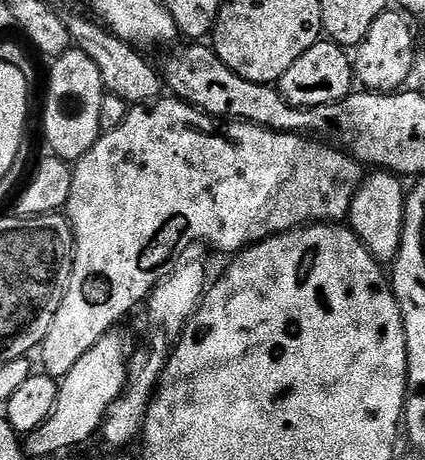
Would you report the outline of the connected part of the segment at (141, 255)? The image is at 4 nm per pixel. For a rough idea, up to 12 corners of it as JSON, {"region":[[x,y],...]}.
{"region":[[174,96],[74,163],[42,373],[190,246],[342,223],[350,154]]}

